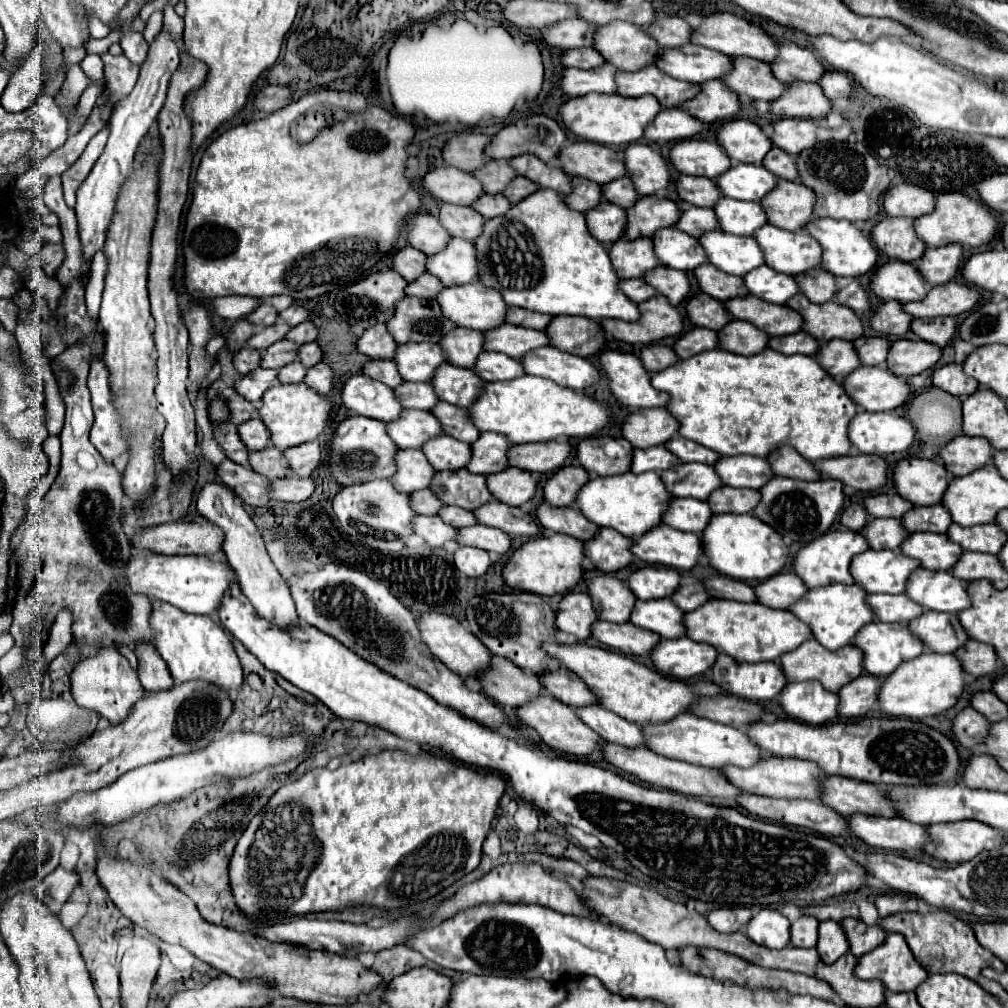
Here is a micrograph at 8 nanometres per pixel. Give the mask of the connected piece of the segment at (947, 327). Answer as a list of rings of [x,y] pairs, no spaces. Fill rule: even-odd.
[[[935,317],[935,319],[913,319],[911,331],[917,339],[933,343],[937,347],[945,347],[957,331],[957,323],[951,317]]]

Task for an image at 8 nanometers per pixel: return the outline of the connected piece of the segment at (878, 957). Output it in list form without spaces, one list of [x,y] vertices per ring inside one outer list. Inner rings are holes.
[[[889,933],[883,945],[879,945],[877,949],[859,957],[859,965],[855,967],[855,975],[859,979],[879,979],[885,983],[885,987],[889,991],[895,991],[895,993],[915,991],[929,977],[929,973],[915,961],[915,957],[913,957],[913,953],[901,933]]]

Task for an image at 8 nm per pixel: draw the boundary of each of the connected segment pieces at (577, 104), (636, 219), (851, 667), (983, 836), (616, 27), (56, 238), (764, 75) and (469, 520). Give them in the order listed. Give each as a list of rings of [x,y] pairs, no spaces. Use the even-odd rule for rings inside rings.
[[[589,93],[581,97],[567,99],[559,107],[561,121],[565,127],[585,141],[595,141],[601,145],[629,145],[643,137],[645,127],[655,119],[661,111],[659,101],[653,95],[643,97],[619,97],[619,95],[603,95],[603,93]]]
[[[639,197],[627,213],[627,229],[623,237],[637,239],[637,237],[651,237],[661,227],[671,227],[679,219],[679,209],[671,199],[659,197]]]
[[[807,639],[791,653],[783,653],[783,657],[779,661],[781,661],[781,669],[787,677],[787,681],[811,681],[811,679],[815,679],[831,693],[837,693],[845,683],[857,679],[863,673],[863,665],[861,665],[863,653],[855,645],[847,645],[843,649],[837,649],[837,651],[827,651],[815,639]]]
[[[979,821],[929,825],[927,833],[931,833],[931,845],[927,845],[925,853],[949,863],[969,861],[977,853],[999,847],[1005,841],[1003,831],[991,829],[989,825]]]
[[[611,21],[611,25],[603,25],[597,29],[593,37],[593,47],[603,53],[603,59],[611,65],[615,65],[621,71],[637,71],[647,65],[653,65],[655,53],[659,45],[645,33],[645,27],[637,27],[625,21]]]
[[[37,225],[37,233],[49,241],[49,243],[61,243],[61,231],[59,227],[45,227],[45,225]]]
[[[731,57],[735,69],[723,77],[723,83],[739,97],[773,101],[787,89],[785,83],[777,81],[767,63],[751,57]]]
[[[443,505],[443,509],[439,511],[439,517],[447,525],[455,525],[455,527],[469,527],[469,525],[475,525],[477,523],[471,511],[459,509],[459,507],[449,507],[449,505]]]

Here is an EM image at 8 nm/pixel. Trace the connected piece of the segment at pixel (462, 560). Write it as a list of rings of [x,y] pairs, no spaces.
[[[459,547],[455,551],[455,567],[467,577],[481,577],[491,565],[487,551],[477,547]]]

